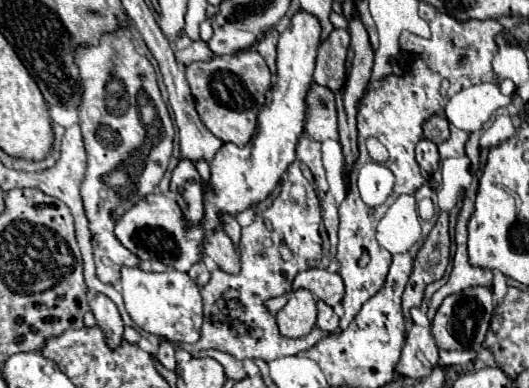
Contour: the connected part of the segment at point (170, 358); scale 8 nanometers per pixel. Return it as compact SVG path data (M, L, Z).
M166 340L160 342L160 348L158 348L156 358L158 358L158 362L160 362L164 368L176 370L176 354L174 354L174 348L172 348L170 342L166 342Z

